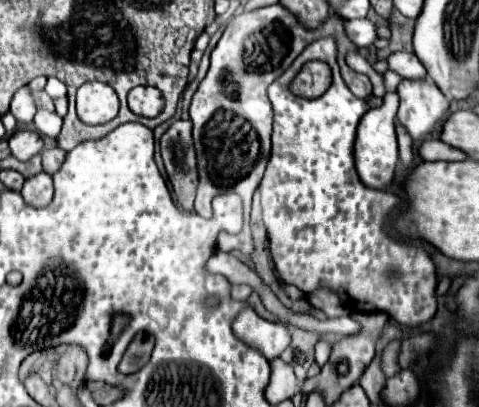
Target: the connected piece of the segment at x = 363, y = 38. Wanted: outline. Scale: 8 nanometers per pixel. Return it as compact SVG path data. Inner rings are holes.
M368 18L364 20L348 20L346 22L346 34L356 46L372 46L378 40L376 24Z

